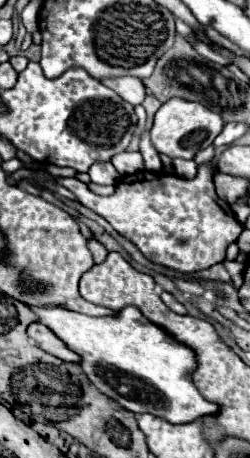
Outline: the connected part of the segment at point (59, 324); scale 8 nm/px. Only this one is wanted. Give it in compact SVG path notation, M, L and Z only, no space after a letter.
M124 306L110 316L86 316L68 308L28 308L38 318L38 324L46 324L80 356L78 366L88 380L126 410L134 414L150 412L172 424L184 424L218 410L216 404L202 398L188 378L194 368L194 352L144 318L136 306Z

